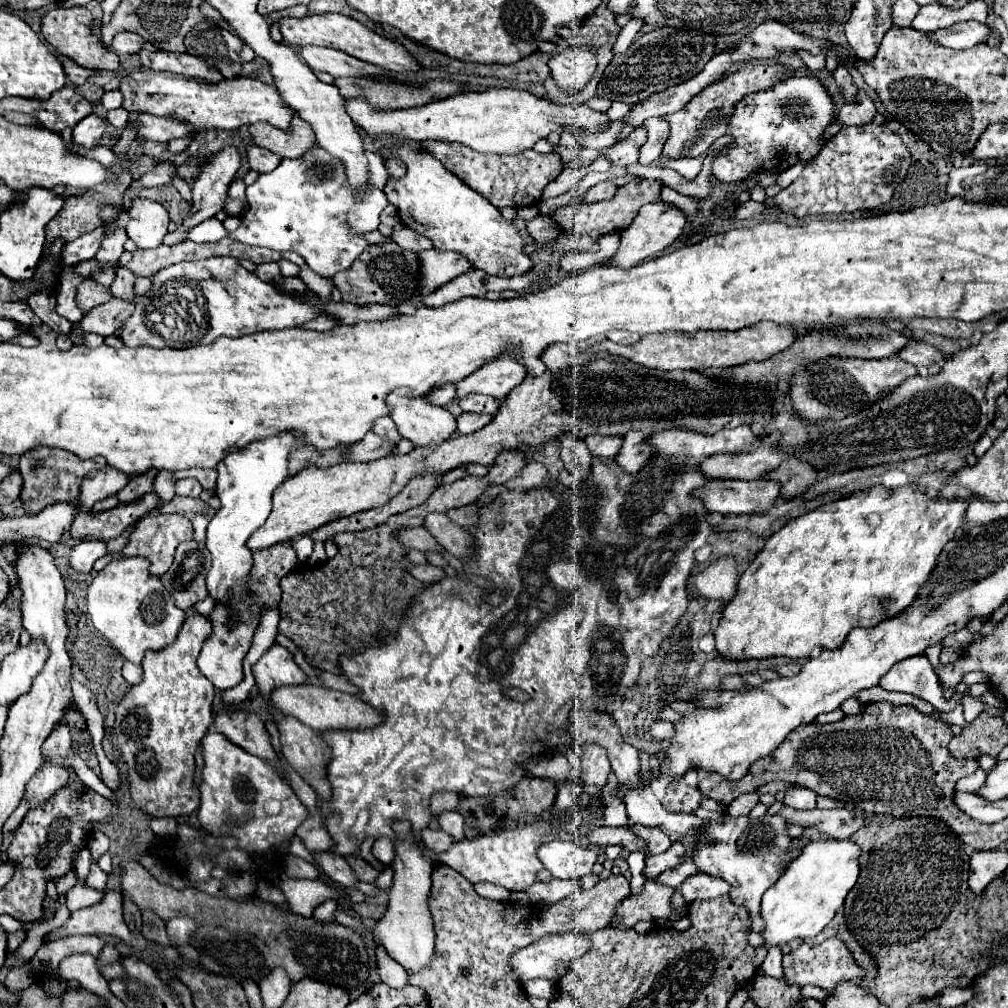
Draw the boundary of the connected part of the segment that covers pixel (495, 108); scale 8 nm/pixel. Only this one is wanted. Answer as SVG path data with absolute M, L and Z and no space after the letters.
M486 89L468 91L448 99L438 99L412 109L376 109L368 99L344 99L346 113L352 121L372 137L394 135L402 141L456 141L470 145L480 153L506 153L514 155L530 149L538 139L548 137L552 131L570 131L580 135L586 131L600 131L610 121L606 113L592 111L588 105L556 105L544 97L536 97L522 89Z

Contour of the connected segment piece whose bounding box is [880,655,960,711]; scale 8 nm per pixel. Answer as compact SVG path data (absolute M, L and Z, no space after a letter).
M926 655L904 659L904 663L896 663L896 667L892 667L892 671L888 671L880 679L880 687L886 691L912 693L934 705L934 709L938 711L952 711L960 701L960 697L944 699L938 675L930 667Z

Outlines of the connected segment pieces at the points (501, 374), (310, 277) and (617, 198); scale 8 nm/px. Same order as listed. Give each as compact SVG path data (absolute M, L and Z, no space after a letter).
M500 355L492 363L482 365L478 371L458 381L456 399L460 399L460 395L466 393L506 397L520 381L524 381L524 377L526 377L526 367L518 359L512 359L510 355Z
M283 252L282 258L296 263L300 267L299 277L306 283L308 288L320 297L322 303L326 299L332 299L330 296L334 285L331 279L323 278L317 273L311 272L312 270L307 266L305 260L295 252Z
M632 179L630 183L622 185L616 189L616 195L608 201L600 201L600 203L592 203L592 205L582 205L582 203L568 203L566 207L560 207L552 213L552 219L568 233L574 235L590 235L594 239L614 233L614 231L624 231L630 221L638 215L638 209L644 203L656 203L660 201L660 191L662 191L664 183L660 179Z

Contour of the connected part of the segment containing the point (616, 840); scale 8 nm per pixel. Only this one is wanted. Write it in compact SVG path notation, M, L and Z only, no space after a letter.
M596 827L590 833L590 841L596 843L596 845L600 845L600 847L606 847L606 845L624 845L630 851L642 851L644 849L644 841L640 841L638 837L634 837L632 831L628 831L628 827L620 827L620 829L614 829L614 827Z

